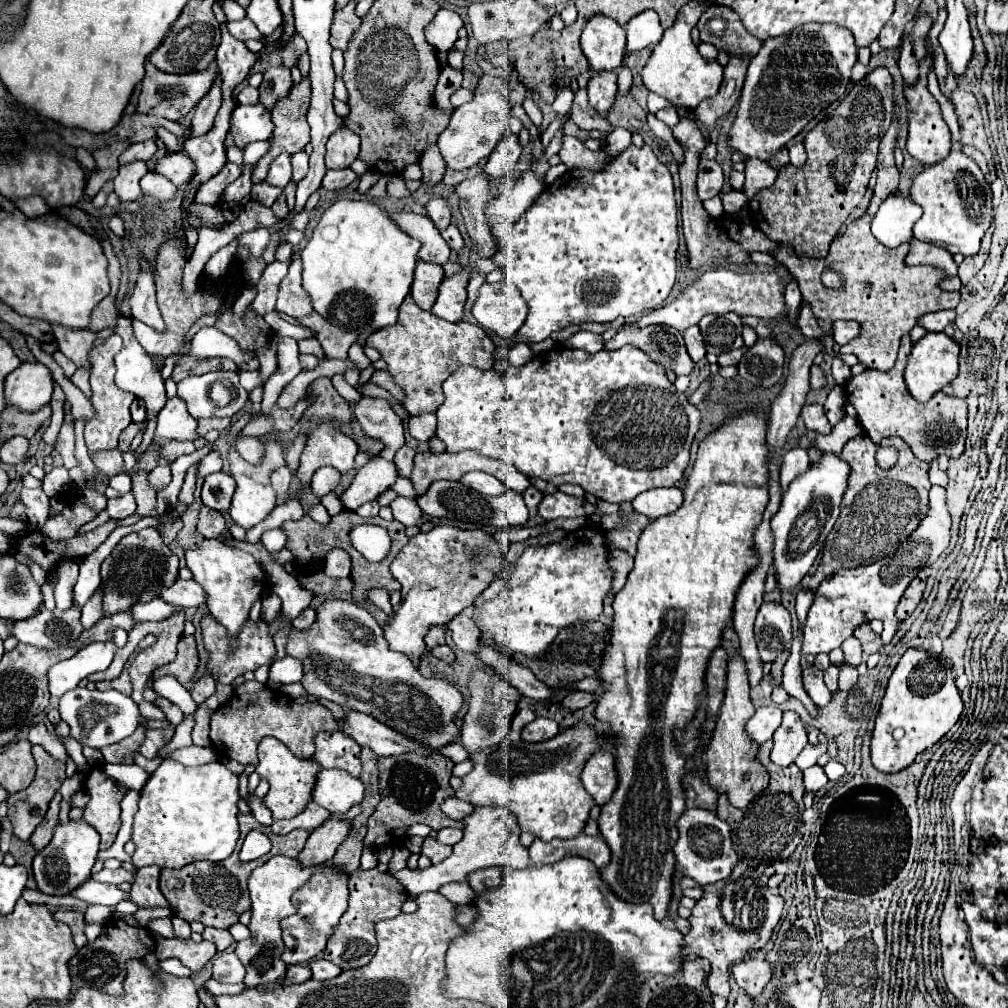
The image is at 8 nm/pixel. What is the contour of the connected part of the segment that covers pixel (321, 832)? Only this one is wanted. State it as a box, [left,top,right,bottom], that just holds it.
[298,816,350,866]

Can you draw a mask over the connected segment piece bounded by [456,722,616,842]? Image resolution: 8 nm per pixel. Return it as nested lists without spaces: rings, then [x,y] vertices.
[[[578,722],[548,742],[530,744],[518,740],[500,744],[472,758],[474,770],[462,778],[464,784],[456,790],[456,798],[472,806],[508,808],[518,818],[518,826],[540,840],[576,838],[584,832],[590,810],[596,806],[580,782],[580,774],[588,758],[602,748],[616,754],[616,742],[612,740],[612,736],[598,732],[594,726]]]

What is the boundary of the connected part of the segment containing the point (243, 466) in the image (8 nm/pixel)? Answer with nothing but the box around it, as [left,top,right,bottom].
[228,440,284,530]

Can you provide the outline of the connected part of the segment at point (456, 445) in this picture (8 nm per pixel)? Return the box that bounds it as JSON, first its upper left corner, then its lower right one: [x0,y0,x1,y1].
[436,346,700,502]

